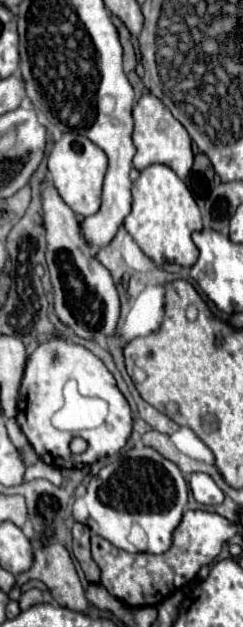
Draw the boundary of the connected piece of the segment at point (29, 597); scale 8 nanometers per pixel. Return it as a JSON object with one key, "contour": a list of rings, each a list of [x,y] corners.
{"contour":[[[29,589],[29,591],[25,591],[25,593],[21,595],[21,599],[19,599],[19,605],[21,605],[23,611],[29,609],[31,605],[37,605],[37,603],[43,603],[43,593],[41,593],[39,589]]]}

